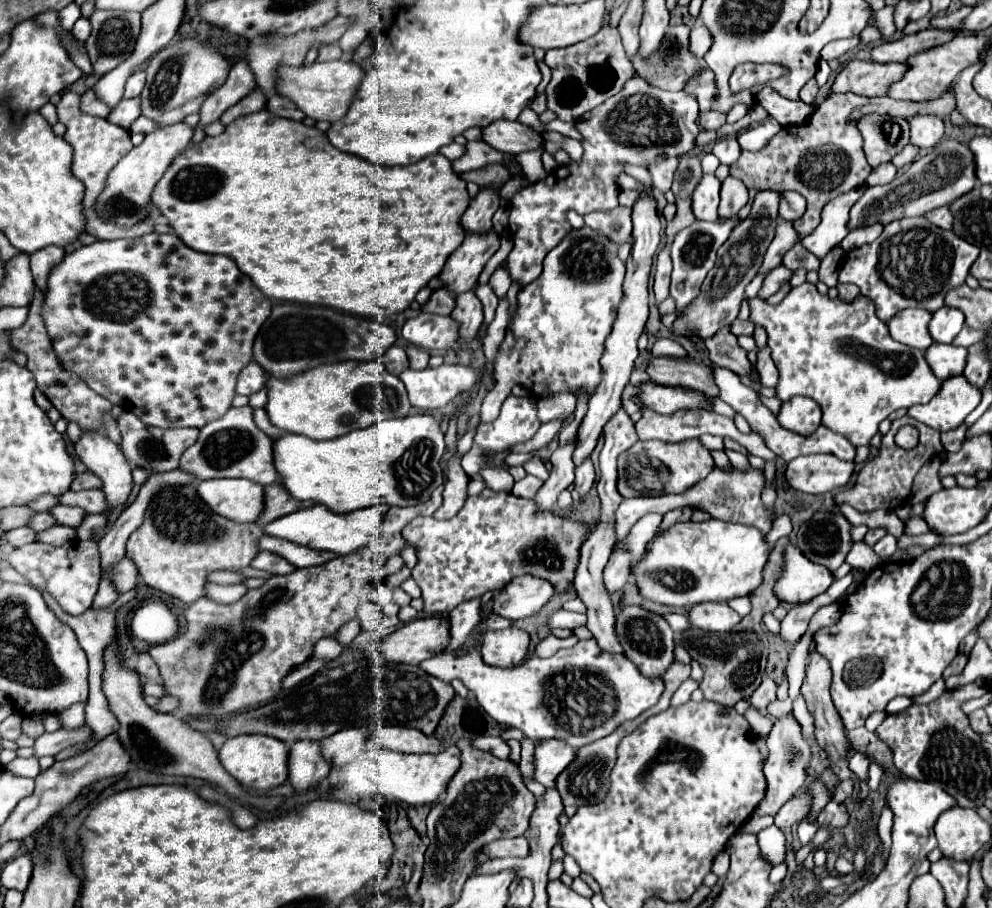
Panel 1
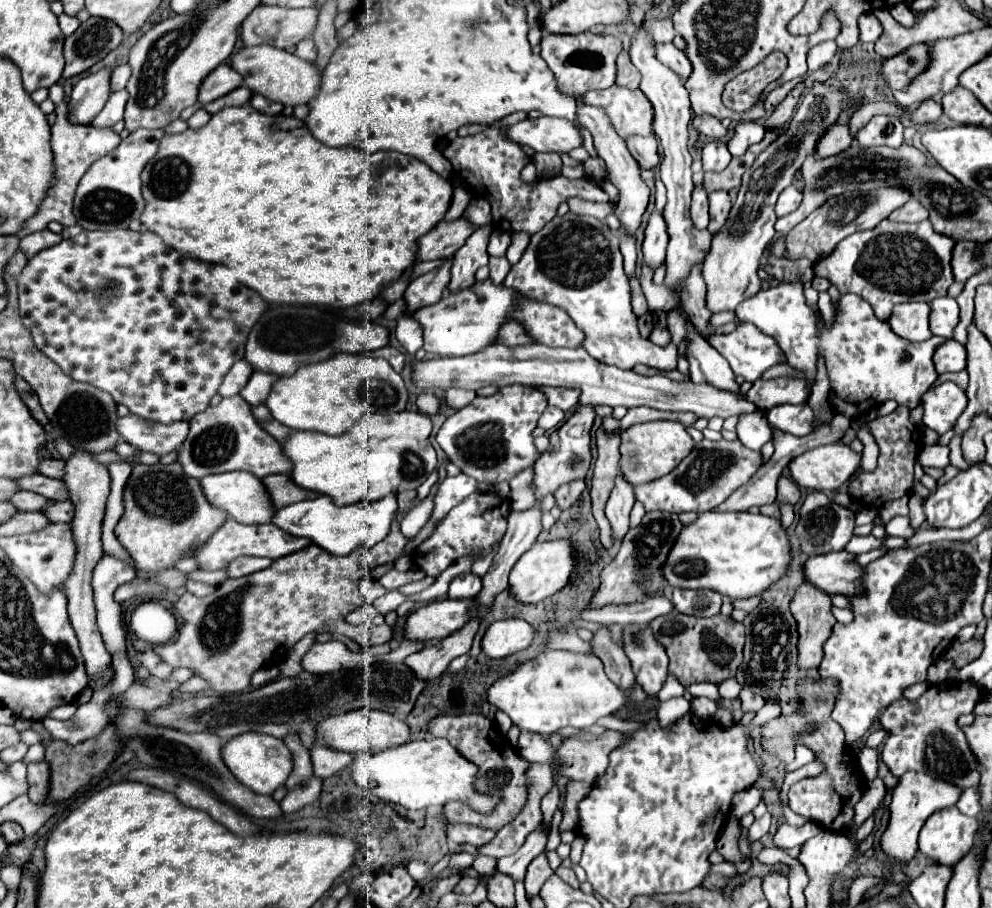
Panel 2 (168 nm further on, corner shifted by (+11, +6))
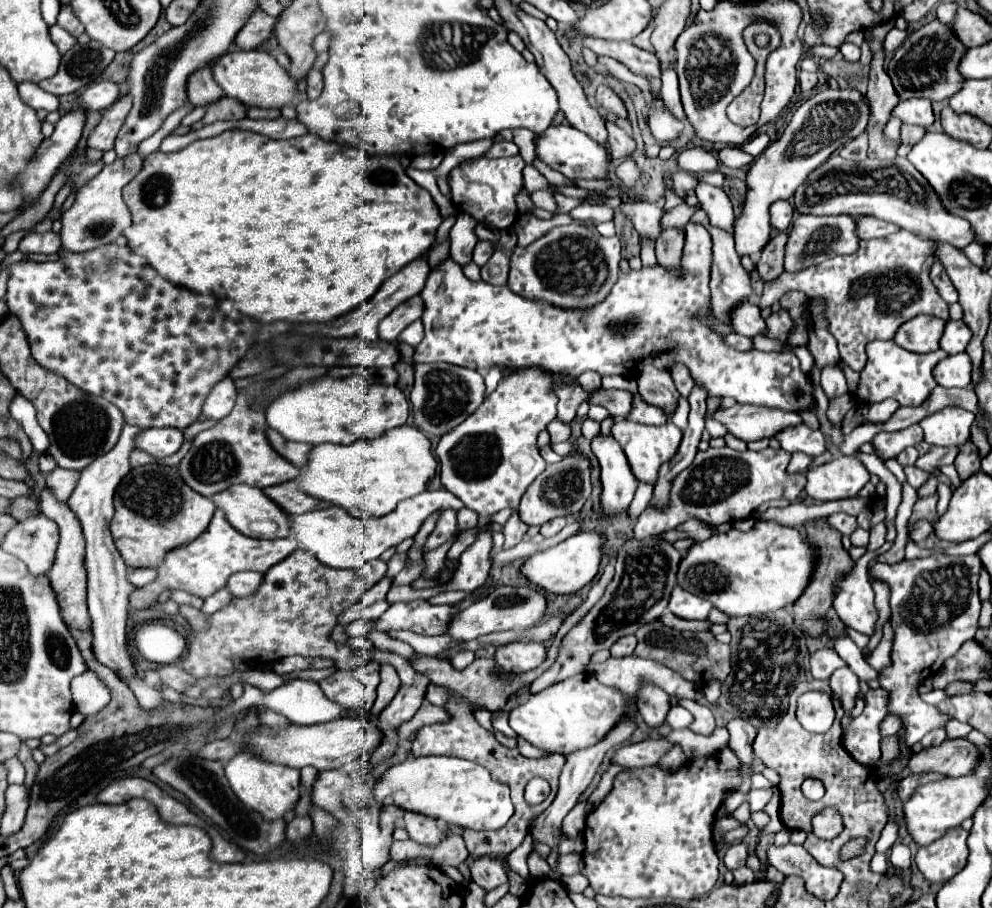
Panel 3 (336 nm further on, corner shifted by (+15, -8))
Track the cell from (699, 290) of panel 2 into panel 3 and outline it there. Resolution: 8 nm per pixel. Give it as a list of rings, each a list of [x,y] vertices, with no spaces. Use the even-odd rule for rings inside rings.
[[[665,228],[657,238],[657,262],[675,268],[681,262],[685,232],[681,228]]]

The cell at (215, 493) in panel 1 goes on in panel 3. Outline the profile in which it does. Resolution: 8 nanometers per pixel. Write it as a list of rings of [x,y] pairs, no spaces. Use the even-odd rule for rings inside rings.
[[[237,484],[225,492],[219,492],[211,498],[217,508],[221,508],[229,524],[245,536],[251,538],[287,538],[289,536],[289,514],[285,514],[273,500],[269,500],[261,488]]]

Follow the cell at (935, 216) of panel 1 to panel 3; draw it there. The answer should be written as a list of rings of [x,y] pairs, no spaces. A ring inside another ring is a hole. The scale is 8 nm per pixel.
[[[857,218],[857,236],[859,238],[885,238],[897,230],[899,230],[899,226],[881,222],[879,218]]]

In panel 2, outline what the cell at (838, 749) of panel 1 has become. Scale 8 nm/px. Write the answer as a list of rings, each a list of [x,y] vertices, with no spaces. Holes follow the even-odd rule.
[[[803,582],[791,600],[791,614],[797,620],[797,664],[799,668],[819,668],[823,644],[837,622],[831,614],[831,600],[825,592]]]

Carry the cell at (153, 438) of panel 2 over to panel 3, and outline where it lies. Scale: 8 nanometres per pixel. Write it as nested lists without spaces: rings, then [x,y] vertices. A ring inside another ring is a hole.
[[[149,428],[137,438],[137,448],[149,452],[155,458],[173,456],[183,444],[183,432],[177,428]]]

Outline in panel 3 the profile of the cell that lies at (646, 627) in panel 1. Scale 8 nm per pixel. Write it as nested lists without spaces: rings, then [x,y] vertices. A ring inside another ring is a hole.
[[[647,684],[637,694],[637,708],[649,728],[659,728],[665,724],[667,712],[671,710],[671,698],[661,688]]]

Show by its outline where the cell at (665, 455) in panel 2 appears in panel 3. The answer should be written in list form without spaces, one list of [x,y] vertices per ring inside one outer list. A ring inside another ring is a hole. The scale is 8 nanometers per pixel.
[[[619,420],[613,424],[611,434],[621,444],[625,456],[629,458],[635,478],[641,482],[649,482],[649,484],[655,484],[659,466],[667,462],[669,458],[673,458],[673,454],[677,454],[677,448],[681,442],[681,430],[673,422],[667,422],[663,426],[645,426],[645,424],[637,424],[629,420]]]

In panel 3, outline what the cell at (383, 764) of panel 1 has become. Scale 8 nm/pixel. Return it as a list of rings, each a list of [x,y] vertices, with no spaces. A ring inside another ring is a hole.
[[[453,756],[409,758],[389,768],[373,790],[381,804],[397,804],[407,812],[421,812],[445,824],[471,830],[497,830],[513,816],[509,786],[491,778],[483,766]]]

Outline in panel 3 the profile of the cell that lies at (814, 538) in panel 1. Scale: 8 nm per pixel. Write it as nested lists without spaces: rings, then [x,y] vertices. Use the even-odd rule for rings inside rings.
[[[843,512],[831,514],[831,516],[829,516],[829,524],[831,524],[835,530],[839,530],[843,536],[851,536],[851,534],[857,530],[857,518],[851,516],[851,514],[843,514]]]

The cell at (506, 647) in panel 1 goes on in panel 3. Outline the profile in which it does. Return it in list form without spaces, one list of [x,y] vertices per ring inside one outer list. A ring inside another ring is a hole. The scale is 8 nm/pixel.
[[[513,642],[495,652],[495,662],[507,672],[527,672],[547,658],[547,648],[539,642]]]

